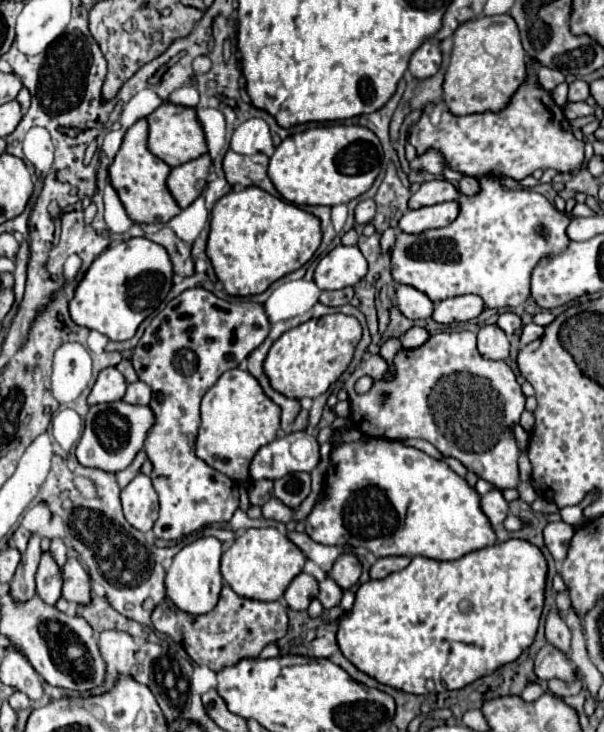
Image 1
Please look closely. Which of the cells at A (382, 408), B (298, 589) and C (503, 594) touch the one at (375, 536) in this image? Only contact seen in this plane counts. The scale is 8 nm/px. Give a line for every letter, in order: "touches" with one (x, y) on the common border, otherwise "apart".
A: touches (382, 438)
B: apart
C: touches (454, 558)

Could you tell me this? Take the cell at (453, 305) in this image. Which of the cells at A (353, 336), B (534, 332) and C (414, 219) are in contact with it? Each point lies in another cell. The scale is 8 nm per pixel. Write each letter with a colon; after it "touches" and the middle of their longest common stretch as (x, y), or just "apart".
A: apart
B: apart
C: apart

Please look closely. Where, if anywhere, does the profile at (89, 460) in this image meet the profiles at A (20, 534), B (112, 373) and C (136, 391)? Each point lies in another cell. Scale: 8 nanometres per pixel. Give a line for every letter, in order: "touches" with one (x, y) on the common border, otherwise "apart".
A: apart
B: touches (106, 402)
C: touches (133, 403)

